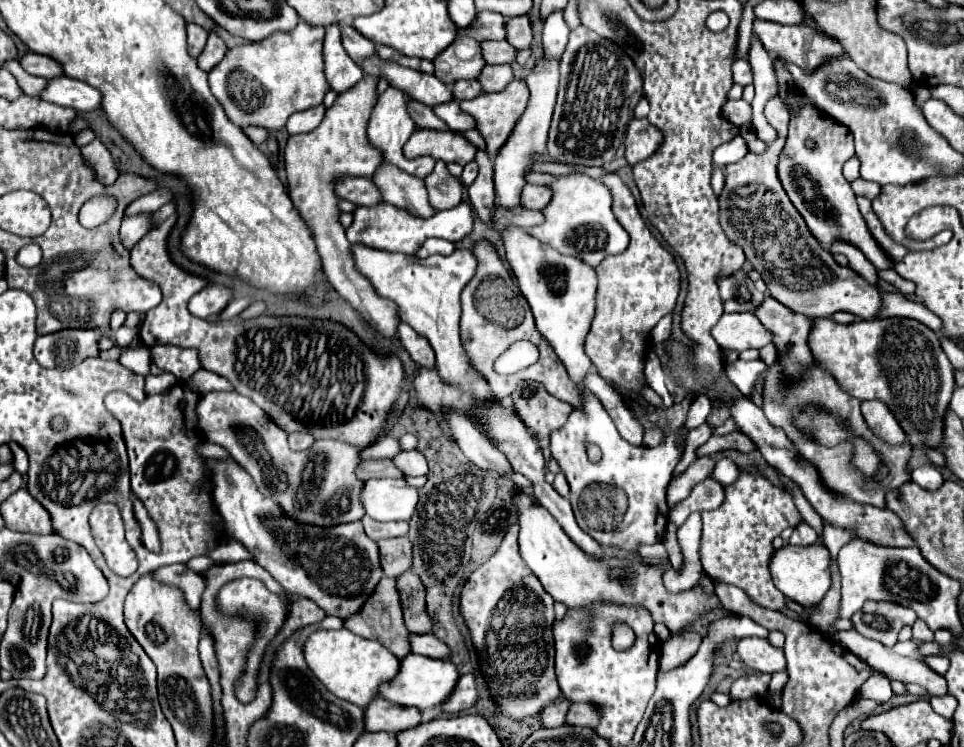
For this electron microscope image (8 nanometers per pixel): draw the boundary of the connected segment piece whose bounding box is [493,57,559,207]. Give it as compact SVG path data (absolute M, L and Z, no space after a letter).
M545 57L539 59L537 67L531 71L531 75L525 79L527 87L531 91L531 99L527 109L523 111L521 119L517 121L511 139L507 141L507 145L503 145L503 149L497 153L495 161L493 161L493 171L495 171L495 195L497 201L503 207L515 207L519 205L519 195L523 185L527 183L523 179L523 173L529 171L529 155L531 153L545 153L545 143L547 143L547 131L549 131L549 123L551 123L551 115L553 115L553 105L555 105L555 97L557 97L557 83L559 83L559 63L557 61L547 61Z

